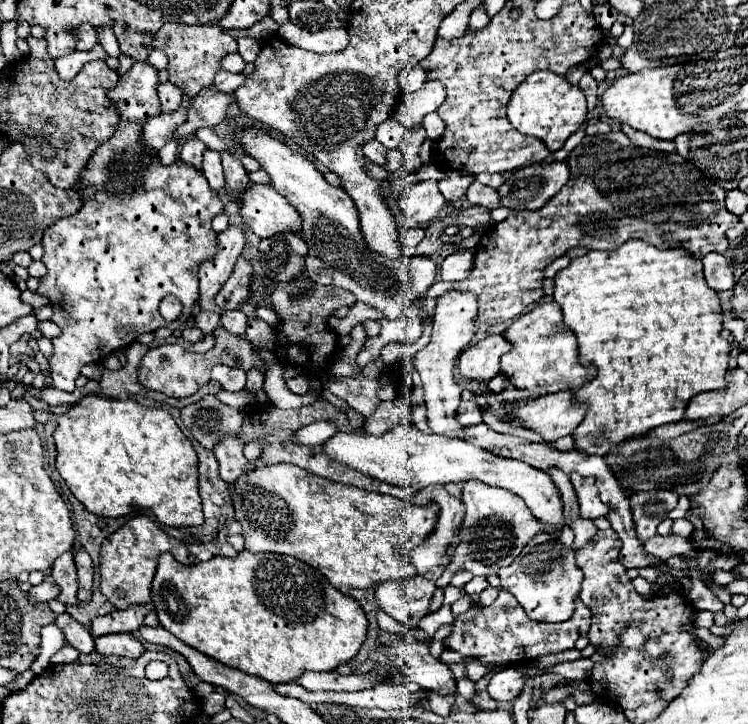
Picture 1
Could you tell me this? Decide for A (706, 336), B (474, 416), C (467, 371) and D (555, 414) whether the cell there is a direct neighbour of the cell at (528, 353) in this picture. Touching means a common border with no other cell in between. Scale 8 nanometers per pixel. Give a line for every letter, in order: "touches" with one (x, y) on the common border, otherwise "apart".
A: touches (576, 346)
B: apart
C: touches (507, 351)
D: touches (555, 392)

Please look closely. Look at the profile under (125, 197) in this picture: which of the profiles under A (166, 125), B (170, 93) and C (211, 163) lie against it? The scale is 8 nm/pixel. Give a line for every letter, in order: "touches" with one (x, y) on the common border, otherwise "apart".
A: touches (141, 131)
B: touches (158, 98)
C: touches (207, 181)

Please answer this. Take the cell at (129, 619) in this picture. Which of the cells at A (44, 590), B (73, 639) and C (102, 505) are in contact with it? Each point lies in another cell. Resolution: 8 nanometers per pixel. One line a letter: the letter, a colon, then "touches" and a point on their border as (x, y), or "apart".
A: apart
B: touches (90, 632)
C: apart

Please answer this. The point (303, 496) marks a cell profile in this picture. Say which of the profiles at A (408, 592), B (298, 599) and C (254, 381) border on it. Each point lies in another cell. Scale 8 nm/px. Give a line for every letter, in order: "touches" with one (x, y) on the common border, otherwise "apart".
A: touches (396, 578)
B: touches (295, 558)
C: apart

